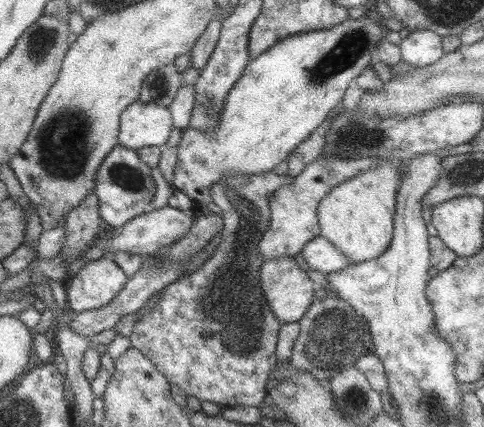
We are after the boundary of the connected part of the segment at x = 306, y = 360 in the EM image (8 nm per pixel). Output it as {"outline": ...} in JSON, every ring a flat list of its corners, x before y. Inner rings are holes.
{"outline":[[325,296,313,300,296,324,298,325,298,332,293,341,293,348,288,362,291,363,291,367,295,371,307,372,315,379,321,381,321,383,329,384,329,378,337,371,340,371,347,365,355,365,356,360,366,353,373,354,373,342,371,342,371,336,366,331,361,318,355,314,354,310,347,303,335,297]]}

